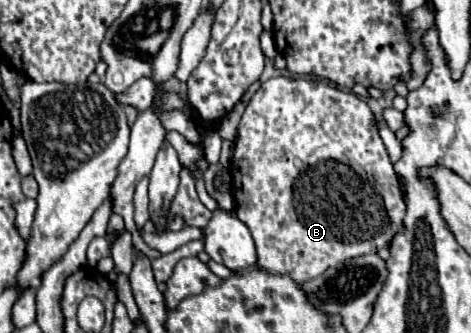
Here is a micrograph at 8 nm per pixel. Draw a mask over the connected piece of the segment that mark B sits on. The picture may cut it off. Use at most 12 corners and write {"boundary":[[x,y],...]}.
{"boundary":[[270,78],[230,192],[294,282],[390,246],[402,190],[362,98]]}

